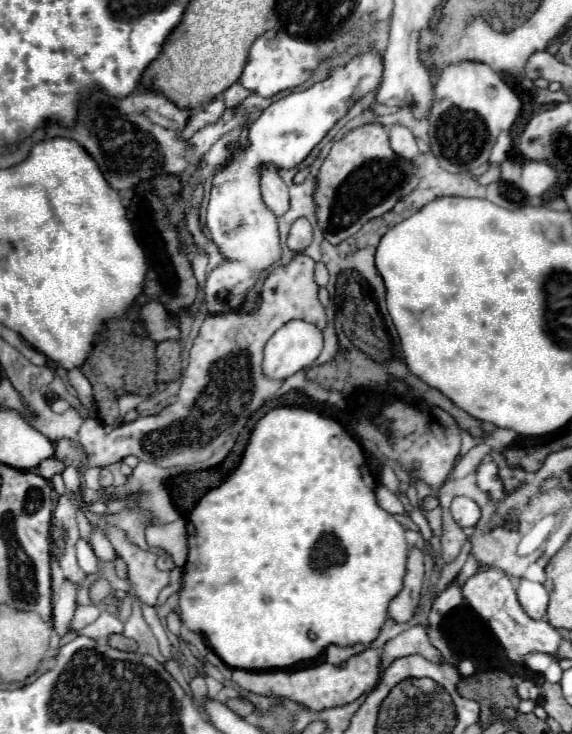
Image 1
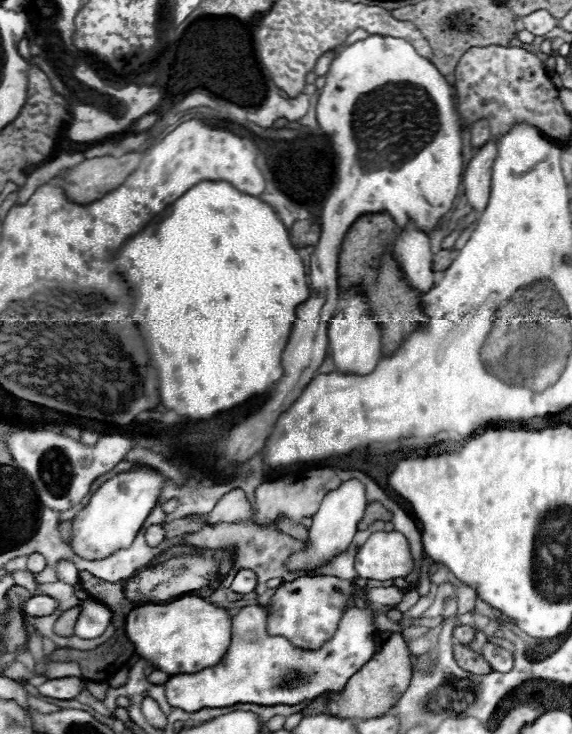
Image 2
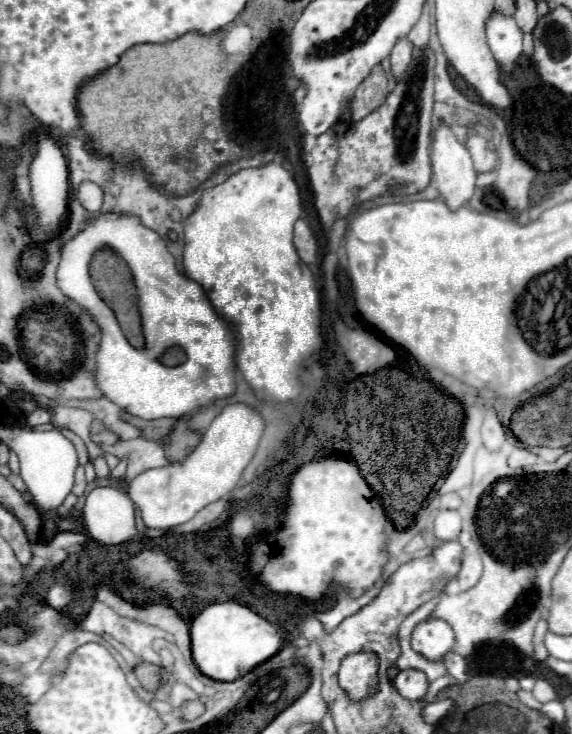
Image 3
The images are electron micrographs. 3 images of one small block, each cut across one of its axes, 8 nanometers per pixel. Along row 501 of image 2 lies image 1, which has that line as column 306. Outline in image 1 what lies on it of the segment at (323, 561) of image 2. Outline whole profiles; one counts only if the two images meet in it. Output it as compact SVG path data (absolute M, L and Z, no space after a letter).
M292 320L266 342L262 364L264 376L270 380L286 380L310 366L320 352L322 332L304 320Z

